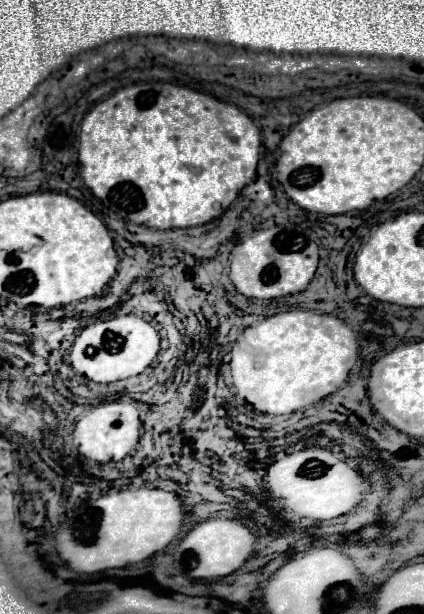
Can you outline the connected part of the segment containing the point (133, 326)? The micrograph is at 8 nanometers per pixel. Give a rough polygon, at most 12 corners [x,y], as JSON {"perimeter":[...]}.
{"perimeter":[[142,317],[96,321],[70,365],[90,381],[140,375],[160,349]]}

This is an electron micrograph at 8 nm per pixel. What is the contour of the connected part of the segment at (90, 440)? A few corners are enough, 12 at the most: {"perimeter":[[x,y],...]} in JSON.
{"perimeter":[[130,401],[86,411],[72,433],[80,455],[122,461],[142,423]]}

